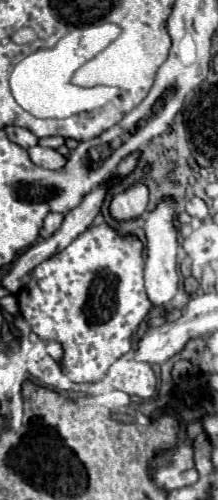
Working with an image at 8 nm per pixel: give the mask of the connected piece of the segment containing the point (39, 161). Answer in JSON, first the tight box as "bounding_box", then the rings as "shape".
{"bounding_box":[29,145,67,169],"shape":[[[35,145],[29,149],[29,157],[35,165],[39,167],[45,167],[45,169],[63,169],[63,165],[67,163],[67,159],[55,151],[55,149],[47,149],[47,147],[41,147],[41,145]]]}

